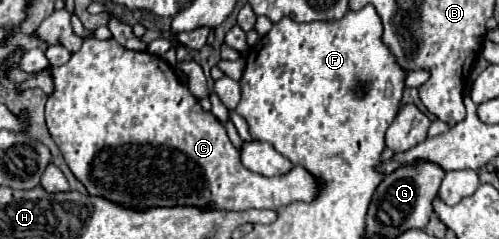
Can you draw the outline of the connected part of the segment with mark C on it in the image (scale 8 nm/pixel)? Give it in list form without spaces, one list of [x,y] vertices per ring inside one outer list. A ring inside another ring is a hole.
[[[86,38],[82,48],[66,64],[52,68],[52,78],[54,94],[46,104],[46,126],[72,174],[92,196],[102,196],[128,208],[210,204],[226,210],[280,210],[292,202],[312,202],[318,198],[322,184],[302,166],[294,166],[288,174],[272,178],[262,178],[246,170],[224,124],[210,112],[204,112],[192,92],[178,82],[172,66],[154,54],[128,50],[114,38]]]

